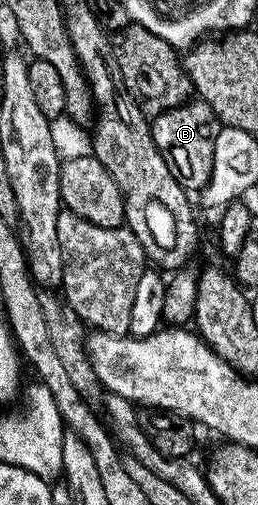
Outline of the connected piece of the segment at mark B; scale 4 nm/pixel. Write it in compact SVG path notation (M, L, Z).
M200 101L180 103L175 109L167 109L162 115L156 116L151 126L155 145L159 153L165 155L167 169L173 171L173 176L180 181L186 191L200 192L213 176L213 162L215 161L213 139L219 130L217 115L211 109L211 105Z

